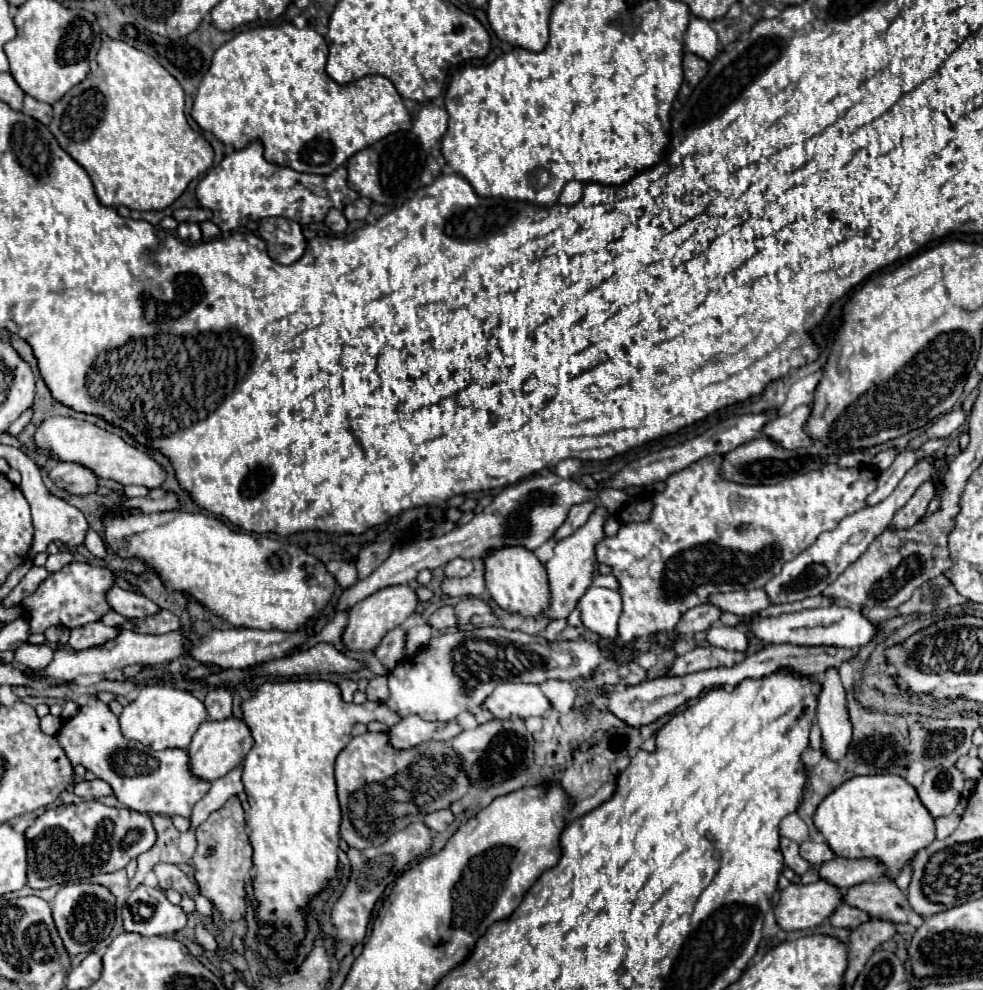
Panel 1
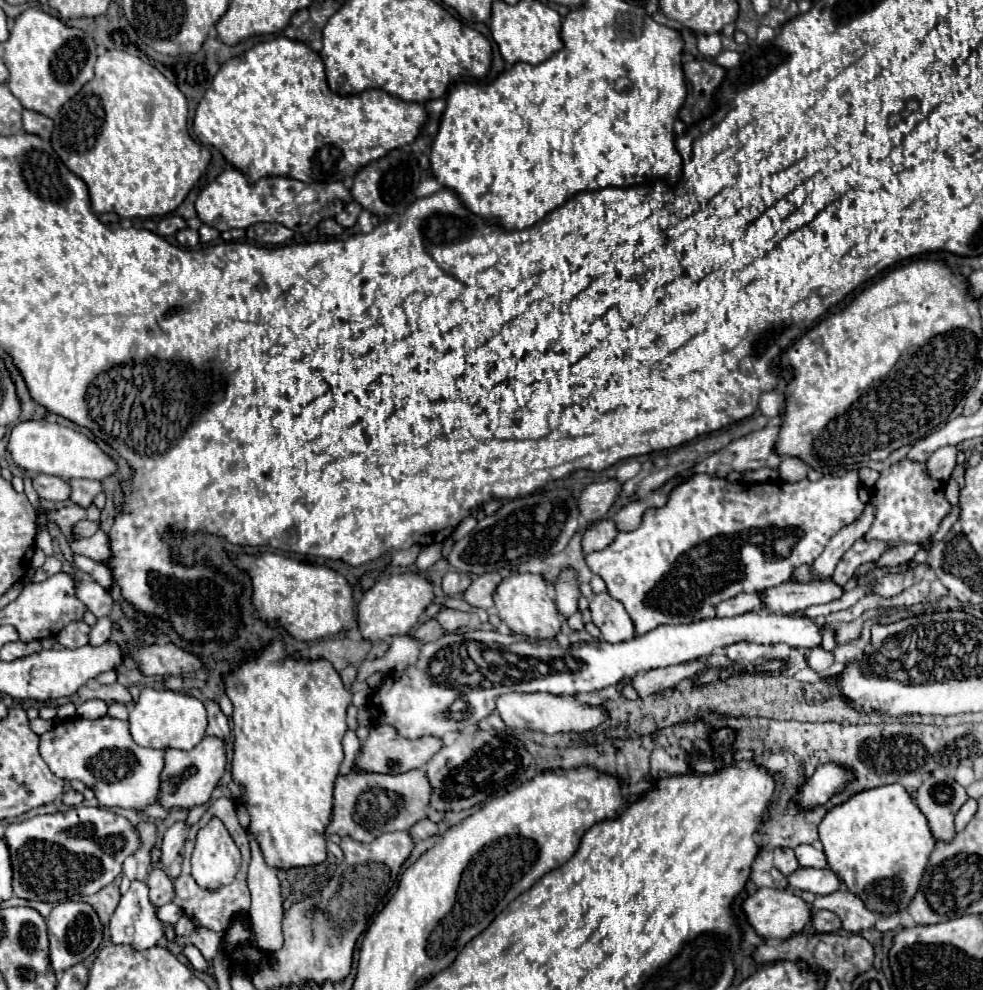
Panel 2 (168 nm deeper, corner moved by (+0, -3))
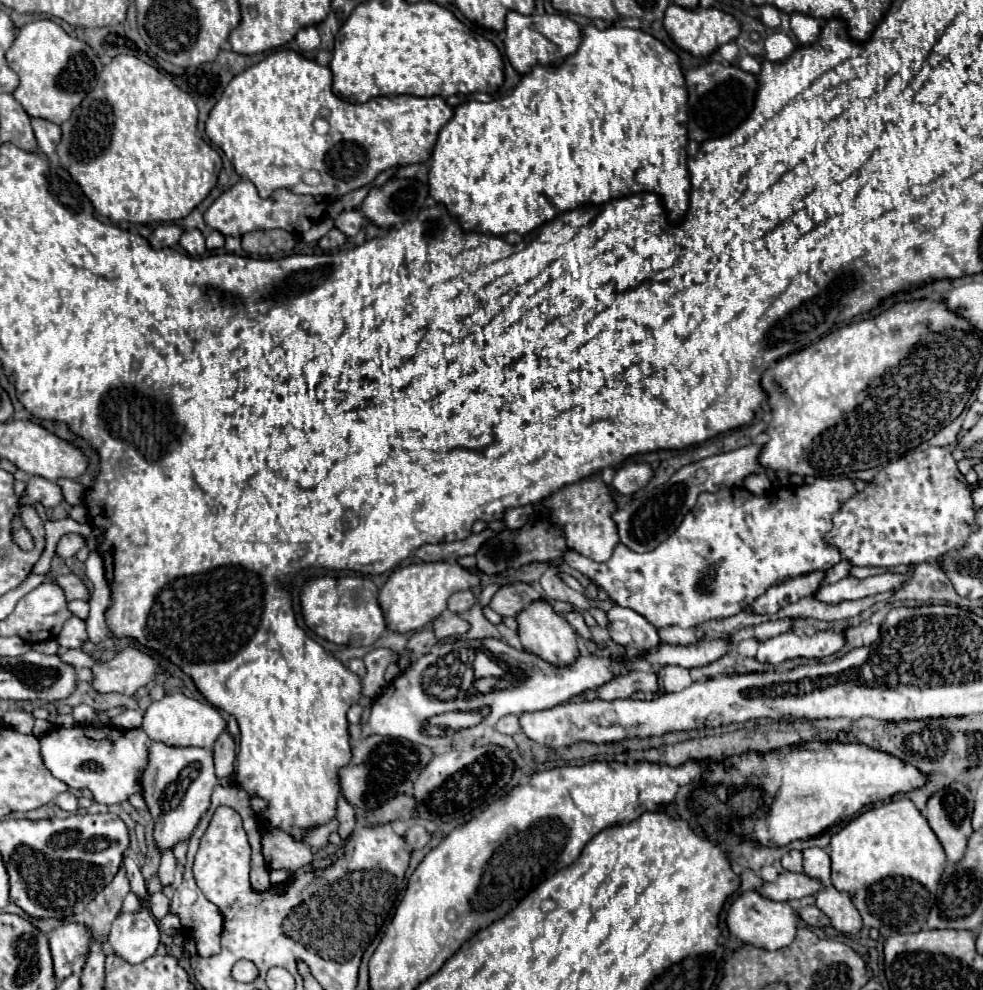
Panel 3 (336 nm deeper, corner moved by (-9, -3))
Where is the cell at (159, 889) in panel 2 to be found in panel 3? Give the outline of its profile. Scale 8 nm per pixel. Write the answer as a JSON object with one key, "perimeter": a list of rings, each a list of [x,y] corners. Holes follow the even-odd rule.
{"perimeter":[[[162,891],[154,893],[150,897],[150,913],[152,913],[154,919],[162,919],[168,913],[168,909],[170,909],[170,901]]]}

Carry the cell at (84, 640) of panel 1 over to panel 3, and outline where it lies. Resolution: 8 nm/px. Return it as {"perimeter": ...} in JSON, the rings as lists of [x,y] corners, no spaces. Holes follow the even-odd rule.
{"perimeter":[[[70,617],[64,623],[60,635],[56,637],[56,641],[58,641],[58,645],[62,649],[80,649],[86,639],[88,639],[86,623],[82,619],[78,619],[78,617]]]}

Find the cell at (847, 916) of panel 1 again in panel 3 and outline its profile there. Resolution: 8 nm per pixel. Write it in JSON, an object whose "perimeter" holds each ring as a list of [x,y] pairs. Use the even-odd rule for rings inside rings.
{"perimeter":[[[808,905],[808,907],[798,907],[796,915],[808,925],[808,927],[826,927],[830,925],[830,919],[826,919],[826,915],[822,915],[822,911],[818,911],[818,907]]]}

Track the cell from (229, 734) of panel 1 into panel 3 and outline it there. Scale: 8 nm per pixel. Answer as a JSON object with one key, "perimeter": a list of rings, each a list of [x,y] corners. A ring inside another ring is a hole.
{"perimeter":[[[152,741],[148,749],[148,765],[142,773],[142,797],[154,821],[154,845],[160,853],[172,851],[180,841],[186,841],[196,829],[200,817],[210,807],[210,791],[218,785],[214,775],[214,759],[208,749],[168,747]]]}

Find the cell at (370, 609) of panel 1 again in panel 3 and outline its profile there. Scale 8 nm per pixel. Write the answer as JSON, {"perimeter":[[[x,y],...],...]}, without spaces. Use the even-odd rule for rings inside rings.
{"perimeter":[[[448,561],[412,563],[406,567],[398,567],[388,577],[384,587],[380,589],[378,601],[384,611],[388,627],[398,633],[408,633],[408,631],[418,631],[426,627],[430,621],[434,621],[446,609],[446,601],[452,593],[474,589],[478,585],[480,585],[480,575],[472,573],[470,569],[458,563],[448,563]]]}

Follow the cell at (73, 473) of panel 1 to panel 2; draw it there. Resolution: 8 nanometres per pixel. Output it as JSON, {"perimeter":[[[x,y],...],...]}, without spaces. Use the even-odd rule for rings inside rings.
{"perimeter":[[[39,475],[39,477],[33,477],[33,487],[41,499],[49,499],[55,503],[67,501],[71,497],[71,485],[63,477]]]}

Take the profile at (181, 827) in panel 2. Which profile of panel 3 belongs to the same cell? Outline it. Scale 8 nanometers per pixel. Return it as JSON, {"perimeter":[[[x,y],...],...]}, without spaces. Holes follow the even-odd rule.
{"perimeter":[[[168,851],[166,855],[162,855],[160,867],[158,867],[158,879],[162,887],[170,887],[174,883],[174,875],[176,875],[176,861],[174,861],[172,851]]]}

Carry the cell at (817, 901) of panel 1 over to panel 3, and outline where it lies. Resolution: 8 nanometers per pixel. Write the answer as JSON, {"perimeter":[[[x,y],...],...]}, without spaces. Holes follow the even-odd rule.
{"perimeter":[[[744,891],[728,909],[726,925],[732,937],[742,943],[750,943],[758,949],[776,951],[788,947],[794,941],[798,919],[794,919],[794,909],[788,903],[778,903],[762,897],[758,891]]]}

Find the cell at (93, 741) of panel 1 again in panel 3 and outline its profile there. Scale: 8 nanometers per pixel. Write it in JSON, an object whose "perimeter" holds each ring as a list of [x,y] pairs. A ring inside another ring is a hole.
{"perimeter":[[[74,725],[70,729],[52,727],[40,737],[40,755],[44,767],[70,789],[90,789],[94,801],[104,805],[116,805],[126,801],[130,795],[140,793],[138,771],[146,767],[146,751],[150,739],[142,729],[118,731],[110,725],[102,729]]]}

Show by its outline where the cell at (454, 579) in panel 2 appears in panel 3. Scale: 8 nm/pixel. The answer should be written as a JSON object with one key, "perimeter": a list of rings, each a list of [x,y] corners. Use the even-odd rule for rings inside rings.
{"perimeter":[[[460,591],[460,593],[454,593],[450,599],[448,599],[448,609],[456,615],[468,611],[472,605],[476,603],[476,597],[472,595],[472,591]]]}

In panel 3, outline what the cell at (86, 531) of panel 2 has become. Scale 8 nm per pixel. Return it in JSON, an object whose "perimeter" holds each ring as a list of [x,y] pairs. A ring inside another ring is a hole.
{"perimeter":[[[68,533],[60,539],[58,547],[56,547],[56,555],[60,559],[68,559],[72,555],[76,555],[76,551],[84,545],[84,537],[82,535],[74,535],[74,533]]]}

